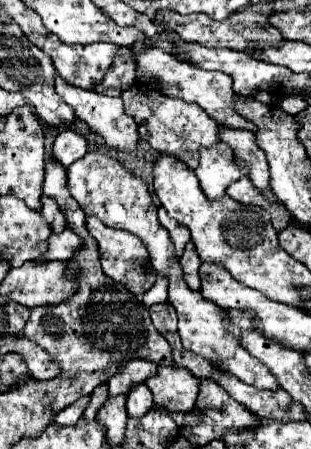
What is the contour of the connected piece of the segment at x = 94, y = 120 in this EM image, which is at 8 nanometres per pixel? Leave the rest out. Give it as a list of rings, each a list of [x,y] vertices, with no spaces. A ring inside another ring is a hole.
[[[59,75],[55,77],[55,89],[57,89],[57,95],[61,95],[63,101],[75,111],[75,115],[77,115],[79,119],[83,119],[83,121],[91,127],[91,131],[99,133],[99,135],[105,139],[107,147],[117,149],[117,151],[127,151],[127,153],[135,151],[137,139],[139,139],[137,123],[133,121],[133,117],[129,117],[129,115],[125,113],[121,97],[107,97],[107,95],[99,95],[99,93],[95,93],[95,91],[77,89],[77,87],[65,83]]]

